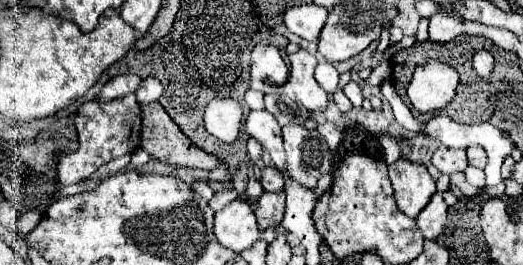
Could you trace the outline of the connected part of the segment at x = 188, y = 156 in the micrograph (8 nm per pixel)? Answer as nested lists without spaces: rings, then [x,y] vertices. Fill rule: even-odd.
[[[159,102],[143,104],[141,106],[141,116],[143,116],[143,128],[141,128],[141,148],[155,156],[157,160],[171,164],[171,166],[189,166],[189,168],[201,168],[201,170],[213,170],[219,164],[223,164],[219,158],[213,154],[203,152],[199,146],[195,146],[181,130],[179,126],[169,118],[169,114],[163,110]]]

